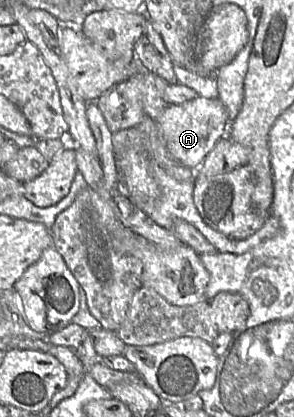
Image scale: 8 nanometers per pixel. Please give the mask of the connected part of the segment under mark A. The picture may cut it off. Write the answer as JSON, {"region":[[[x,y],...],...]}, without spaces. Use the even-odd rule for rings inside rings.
{"region":[[[197,96],[180,105],[169,105],[159,120],[162,137],[174,159],[195,171],[199,169],[217,142],[224,137],[228,113],[219,98]]]}

